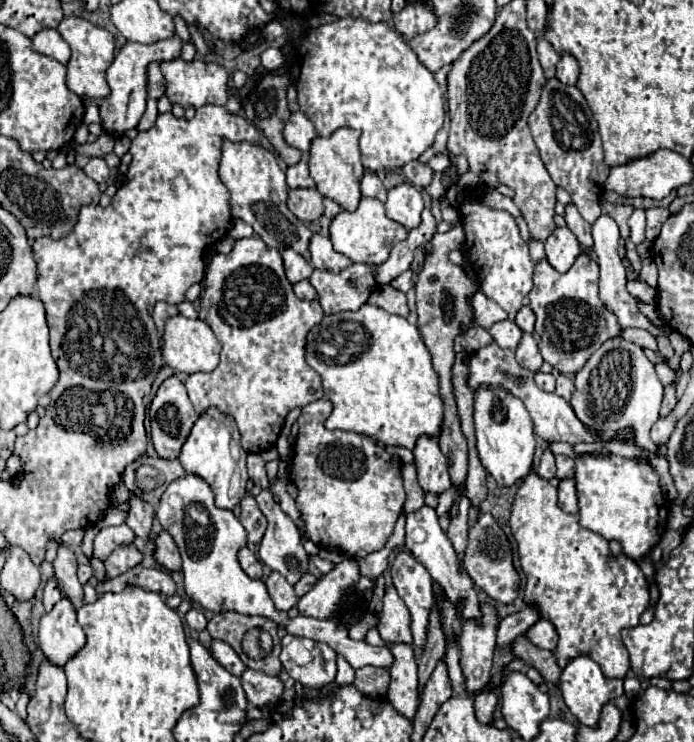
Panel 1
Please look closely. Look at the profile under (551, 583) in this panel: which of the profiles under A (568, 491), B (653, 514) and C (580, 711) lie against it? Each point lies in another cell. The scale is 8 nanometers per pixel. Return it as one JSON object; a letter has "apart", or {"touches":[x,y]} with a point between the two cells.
{"A":{"touches":[562,508]},"B":{"touches":[590,530]},"C":{"touches":[596,662]}}

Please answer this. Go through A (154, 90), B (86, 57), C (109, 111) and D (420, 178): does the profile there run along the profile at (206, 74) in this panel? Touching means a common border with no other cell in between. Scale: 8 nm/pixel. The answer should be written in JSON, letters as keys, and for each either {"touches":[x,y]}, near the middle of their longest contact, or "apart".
{"A":{"touches":[163,78]},"B":"apart","C":{"touches":[170,60]},"D":"apart"}

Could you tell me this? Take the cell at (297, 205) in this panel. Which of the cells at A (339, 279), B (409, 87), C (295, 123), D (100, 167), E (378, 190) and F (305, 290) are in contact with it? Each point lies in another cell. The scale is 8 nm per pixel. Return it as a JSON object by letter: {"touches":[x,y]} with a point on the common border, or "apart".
{"A":"apart","B":"apart","C":"apart","D":"apart","E":"apart","F":"apart"}

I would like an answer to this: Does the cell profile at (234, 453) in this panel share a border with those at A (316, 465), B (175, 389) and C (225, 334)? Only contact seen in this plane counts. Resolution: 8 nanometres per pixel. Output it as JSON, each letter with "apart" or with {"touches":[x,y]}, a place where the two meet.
{"A":"apart","B":{"touches":[188,436]},"C":{"touches":[234,424]}}

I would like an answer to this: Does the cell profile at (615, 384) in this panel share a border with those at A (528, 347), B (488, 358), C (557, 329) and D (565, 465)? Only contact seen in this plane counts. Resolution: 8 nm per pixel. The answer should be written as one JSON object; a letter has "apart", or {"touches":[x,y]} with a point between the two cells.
{"A":"apart","B":{"touches":[581,420]},"C":{"touches":[594,352]},"D":"apart"}

